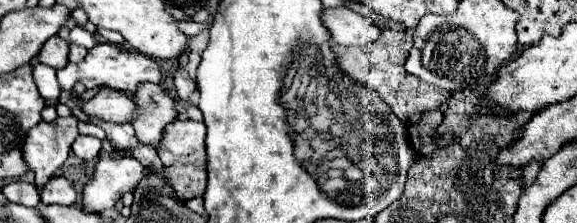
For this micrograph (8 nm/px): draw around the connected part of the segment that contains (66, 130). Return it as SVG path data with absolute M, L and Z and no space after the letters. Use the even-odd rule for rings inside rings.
M58 117L52 123L46 123L42 119L26 135L22 147L23 158L30 171L35 174L37 187L42 187L68 159L70 147L78 137L76 125L78 125L76 117L72 119ZM42 169L50 169L50 171L44 173Z

